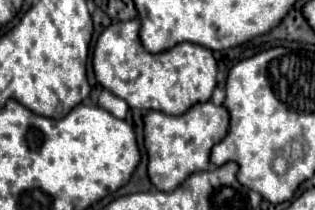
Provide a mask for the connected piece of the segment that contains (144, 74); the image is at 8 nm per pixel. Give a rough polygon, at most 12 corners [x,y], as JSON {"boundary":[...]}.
{"boundary":[[138,19],[114,21],[92,57],[132,109],[182,115],[212,97],[216,59],[184,41],[148,53]]}

